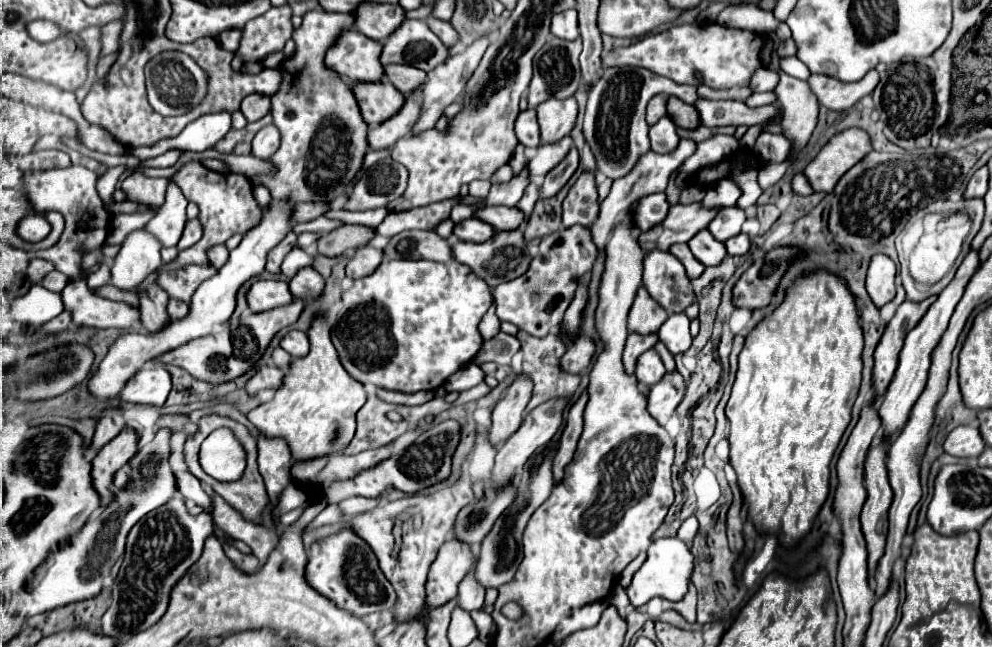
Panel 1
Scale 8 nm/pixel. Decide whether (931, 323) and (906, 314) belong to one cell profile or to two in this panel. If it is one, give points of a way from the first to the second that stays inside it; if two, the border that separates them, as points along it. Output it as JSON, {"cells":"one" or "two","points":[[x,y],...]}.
{"cells":"two","points":[[897,369],[899,353],[902,351],[908,332],[915,328],[915,325],[918,325],[918,322],[928,312],[930,306],[937,300],[937,296]]}

